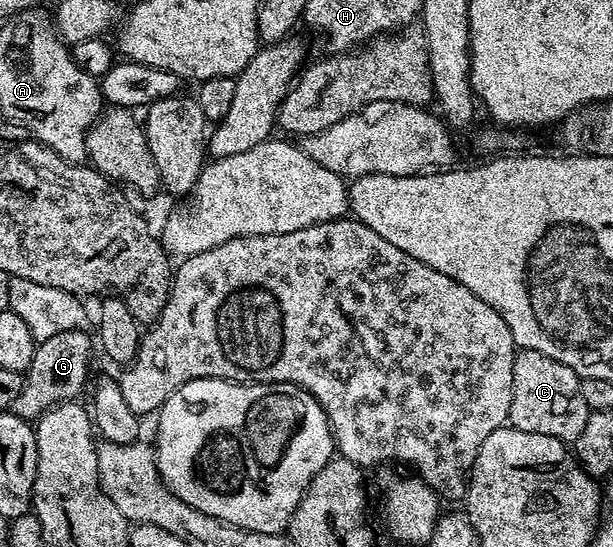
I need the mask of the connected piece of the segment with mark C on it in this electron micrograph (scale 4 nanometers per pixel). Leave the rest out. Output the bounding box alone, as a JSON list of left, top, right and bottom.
[508,350,591,441]

